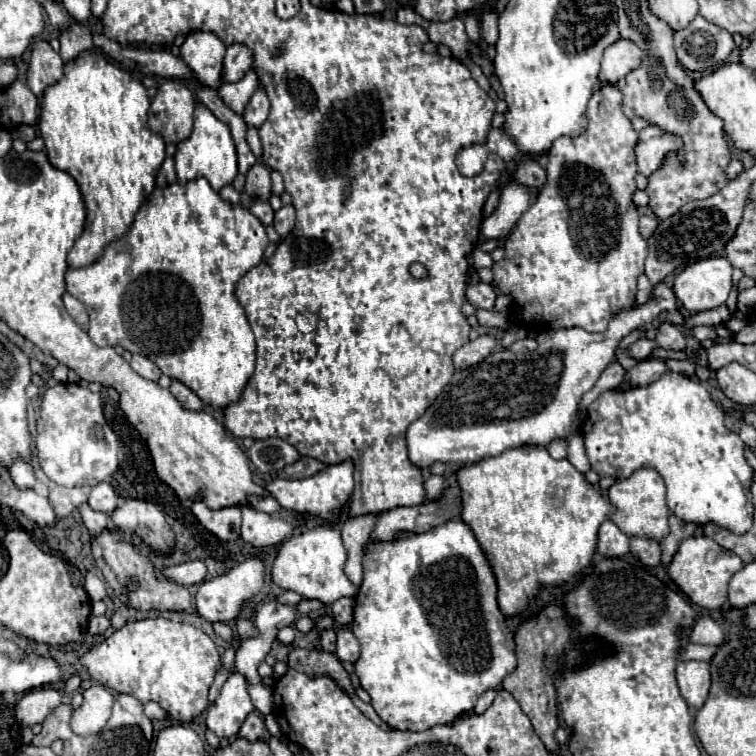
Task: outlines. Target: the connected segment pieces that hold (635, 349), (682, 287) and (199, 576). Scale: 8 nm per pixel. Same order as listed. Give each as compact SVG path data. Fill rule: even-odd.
M638 339L636 343L632 343L628 347L628 355L632 359L636 359L636 361L642 361L642 359L648 359L648 355L652 353L654 347L656 347L654 341L650 341L650 339Z
M710 257L688 265L674 279L674 295L690 313L722 305L732 289L732 265L726 257Z
M190 561L190 563L182 563L176 567L168 567L164 569L164 575L180 585L198 585L204 581L206 577L206 565L202 561Z

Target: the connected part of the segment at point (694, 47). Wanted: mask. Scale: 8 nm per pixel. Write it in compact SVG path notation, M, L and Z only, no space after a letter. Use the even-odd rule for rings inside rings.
M700 15L686 29L674 33L674 43L680 65L692 71L708 71L722 65L734 49L732 35Z

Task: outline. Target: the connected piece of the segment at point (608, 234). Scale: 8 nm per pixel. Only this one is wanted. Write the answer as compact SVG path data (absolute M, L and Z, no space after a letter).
M602 85L600 89L594 91L594 95L590 97L588 103L588 127L582 135L578 137L560 137L554 141L554 147L550 149L548 157L548 183L544 185L544 189L540 191L540 195L530 203L528 211L518 219L516 227L512 229L512 233L508 235L506 243L504 243L504 259L492 265L492 273L494 273L494 281L492 281L492 289L496 291L496 295L510 295L514 299L514 311L516 311L516 321L520 325L526 327L534 327L534 329L568 329L568 327L582 327L586 331L598 333L598 331L606 331L606 325L610 323L610 317L614 317L614 313L618 313L618 309L630 309L634 305L636 299L636 291L638 291L638 277L644 273L644 259L648 255L648 243L646 239L640 235L638 231L638 211L636 205L632 203L632 193L636 191L636 183L634 183L634 175L638 173L636 169L636 159L634 159L634 145L638 141L638 133L632 129L630 119L622 113L622 93L616 85Z

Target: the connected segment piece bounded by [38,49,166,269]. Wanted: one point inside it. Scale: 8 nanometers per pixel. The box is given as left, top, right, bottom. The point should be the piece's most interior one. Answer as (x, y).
(93, 121)

